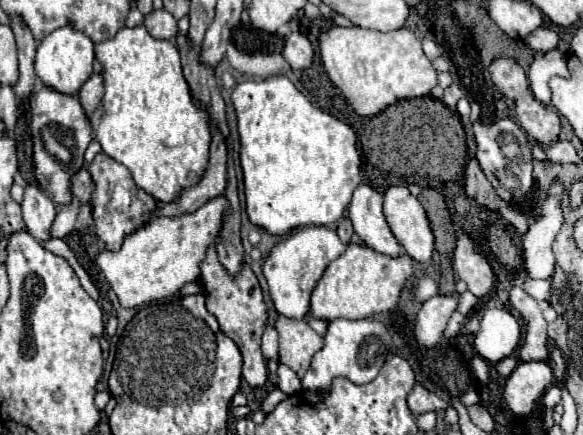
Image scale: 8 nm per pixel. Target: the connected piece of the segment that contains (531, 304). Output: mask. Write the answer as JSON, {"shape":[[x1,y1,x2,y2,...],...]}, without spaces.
{"shape":[[516,286,510,288,508,302,528,322,528,328,532,328,532,338,526,338,526,346,532,346,536,350,536,346,540,344,540,352,546,352,546,340,548,340,546,320,542,318,542,310,538,302,530,294,526,294,522,288,516,288]]}

